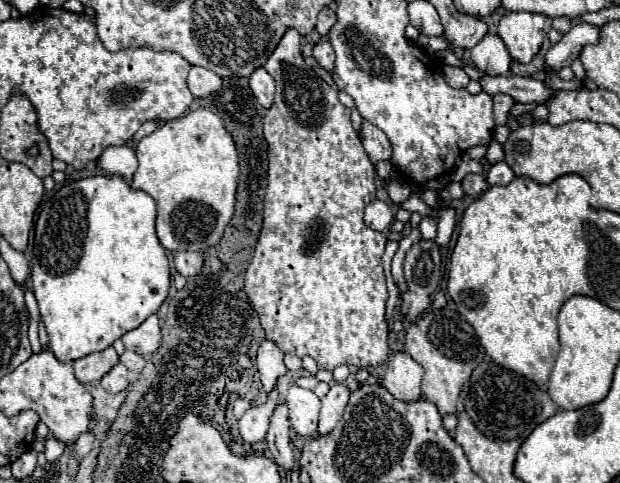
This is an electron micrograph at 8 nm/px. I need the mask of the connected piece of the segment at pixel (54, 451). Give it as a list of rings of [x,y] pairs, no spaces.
[[[53,435],[47,437],[47,449],[45,449],[45,457],[47,457],[47,463],[55,463],[61,455],[63,455],[65,447],[63,443],[59,443]]]

